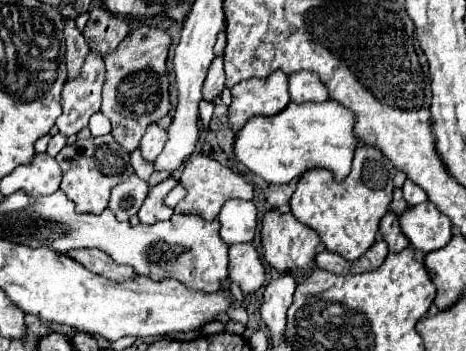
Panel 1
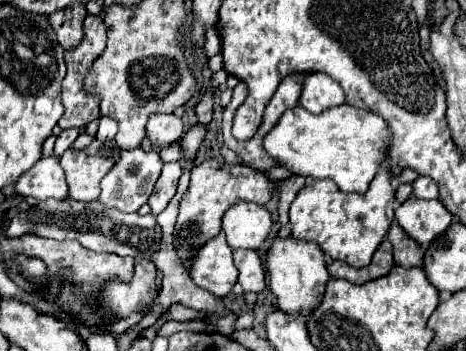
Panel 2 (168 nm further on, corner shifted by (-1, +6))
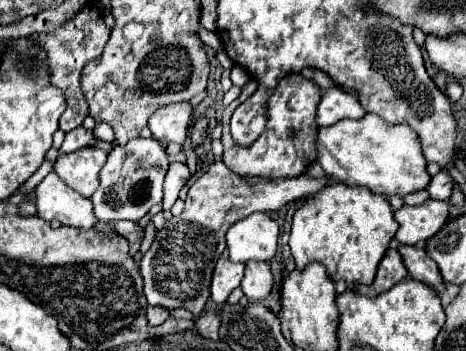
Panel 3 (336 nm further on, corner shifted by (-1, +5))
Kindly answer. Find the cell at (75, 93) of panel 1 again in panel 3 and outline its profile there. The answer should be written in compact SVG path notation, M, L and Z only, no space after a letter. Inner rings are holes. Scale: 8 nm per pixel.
M86 4L84 10L80 10L80 14L76 14L72 20L68 20L68 24L64 24L60 30L56 30L52 34L34 34L32 38L36 38L36 42L46 48L52 84L58 86L66 96L68 106L66 106L64 114L60 116L60 130L70 132L70 130L82 126L82 120L88 116L88 104L86 104L86 98L80 90L82 66L88 60L94 60L102 54L102 48L110 38L110 28L104 24L102 14L98 12L98 6Z

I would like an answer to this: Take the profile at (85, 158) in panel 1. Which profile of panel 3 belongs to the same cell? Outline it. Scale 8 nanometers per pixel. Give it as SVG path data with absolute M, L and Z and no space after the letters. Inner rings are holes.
M82 148L72 154L60 154L54 172L78 194L90 198L98 190L98 174L108 154L100 148Z

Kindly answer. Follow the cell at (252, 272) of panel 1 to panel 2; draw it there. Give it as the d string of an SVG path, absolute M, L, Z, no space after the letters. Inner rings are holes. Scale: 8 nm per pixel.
M250 249L234 251L234 265L240 271L238 283L244 287L244 291L260 293L266 287L264 267L262 267L262 261L256 251L250 251Z

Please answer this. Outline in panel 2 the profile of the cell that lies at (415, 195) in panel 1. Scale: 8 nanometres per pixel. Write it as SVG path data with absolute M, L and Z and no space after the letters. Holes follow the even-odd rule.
M418 177L414 183L412 183L412 187L414 187L414 197L420 197L420 199L438 199L438 185L436 185L436 181L432 181L430 177Z

